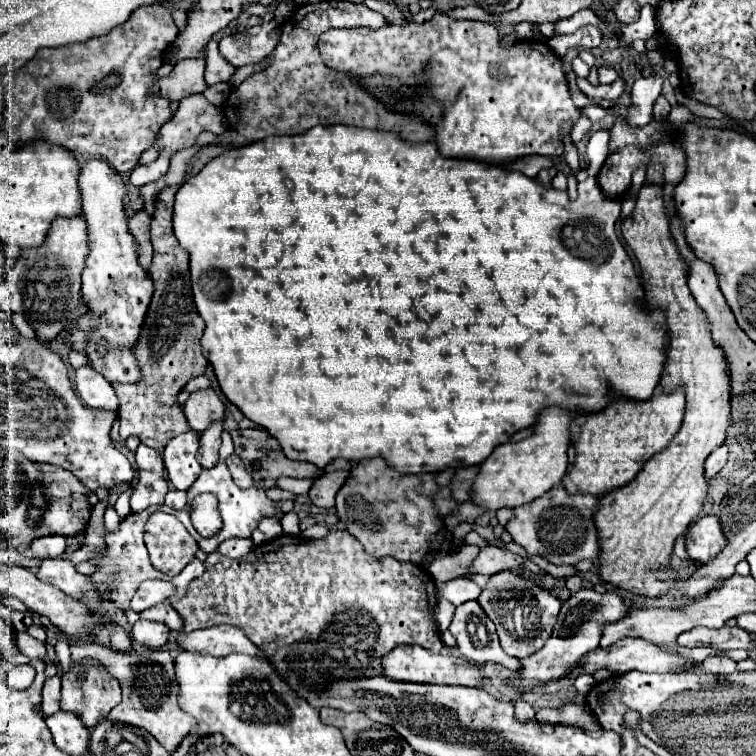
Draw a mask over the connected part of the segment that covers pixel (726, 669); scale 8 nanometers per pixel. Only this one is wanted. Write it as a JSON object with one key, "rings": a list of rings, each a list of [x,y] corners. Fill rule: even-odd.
{"rings":[[[706,657],[702,661],[702,671],[714,675],[730,675],[736,671],[736,661],[730,657]]]}

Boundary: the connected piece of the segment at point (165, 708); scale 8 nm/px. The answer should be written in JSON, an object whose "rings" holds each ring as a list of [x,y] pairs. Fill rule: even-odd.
{"rings":[[[78,645],[72,647],[72,659],[80,661],[82,657],[98,657],[98,661],[108,669],[112,677],[120,681],[122,687],[122,703],[112,709],[108,715],[110,721],[120,721],[120,723],[130,723],[136,725],[156,737],[156,741],[166,747],[170,753],[174,753],[182,739],[198,725],[196,719],[188,713],[184,713],[178,705],[178,681],[176,681],[176,669],[172,655],[166,649],[160,651],[150,651],[150,649],[140,649],[140,651],[112,651],[106,645]]]}

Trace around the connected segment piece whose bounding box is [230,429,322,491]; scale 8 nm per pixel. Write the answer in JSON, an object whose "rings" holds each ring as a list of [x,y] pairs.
{"rings":[[[234,429],[230,431],[232,441],[234,441],[234,449],[236,455],[244,461],[246,471],[252,475],[254,485],[258,489],[272,489],[276,487],[276,481],[280,477],[296,477],[296,479],[314,479],[322,475],[322,469],[318,469],[316,465],[308,463],[308,461],[292,461],[284,455],[280,443],[276,441],[276,437],[272,437],[266,429]]]}

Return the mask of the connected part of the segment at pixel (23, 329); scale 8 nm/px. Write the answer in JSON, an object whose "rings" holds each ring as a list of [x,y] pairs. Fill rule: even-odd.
{"rings":[[[12,313],[10,317],[12,317],[14,327],[16,327],[22,335],[26,335],[26,337],[36,337],[36,335],[34,335],[34,331],[32,331],[32,327],[26,323],[26,319],[24,319],[24,315],[22,315],[22,313]]]}

